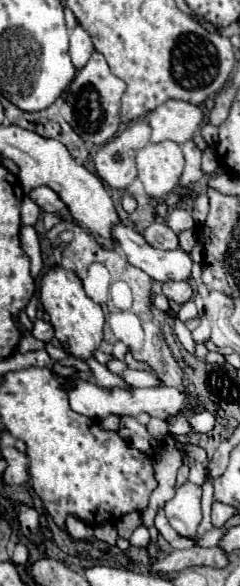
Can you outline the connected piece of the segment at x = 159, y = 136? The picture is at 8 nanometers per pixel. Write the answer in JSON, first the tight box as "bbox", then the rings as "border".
{"bbox":[148,99,204,145],"border":[[[170,99],[152,111],[148,115],[148,121],[152,127],[152,143],[170,139],[182,145],[198,133],[204,121],[204,113],[198,105]]]}

